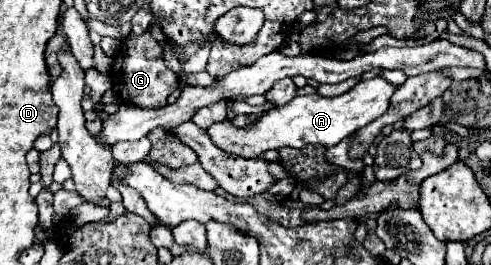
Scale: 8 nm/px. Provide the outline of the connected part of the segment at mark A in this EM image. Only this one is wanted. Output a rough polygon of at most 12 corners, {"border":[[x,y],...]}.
{"border":[[383,77],[347,93],[295,97],[237,129],[207,133],[219,149],[331,147],[389,109]]}

